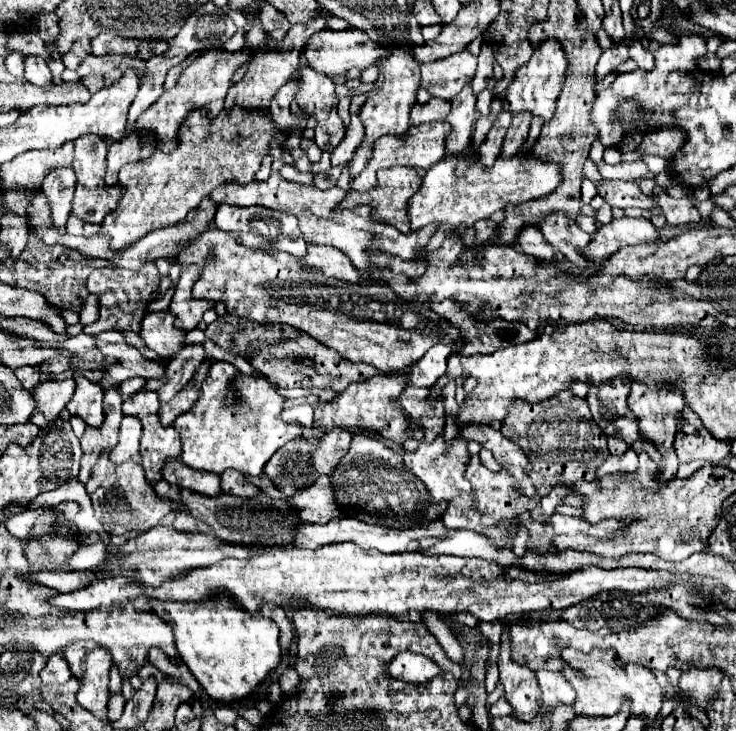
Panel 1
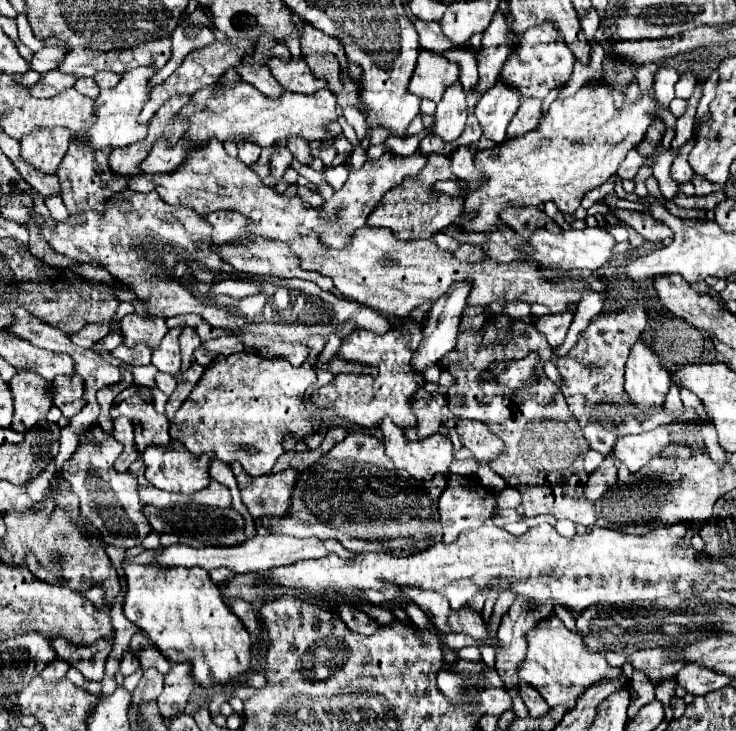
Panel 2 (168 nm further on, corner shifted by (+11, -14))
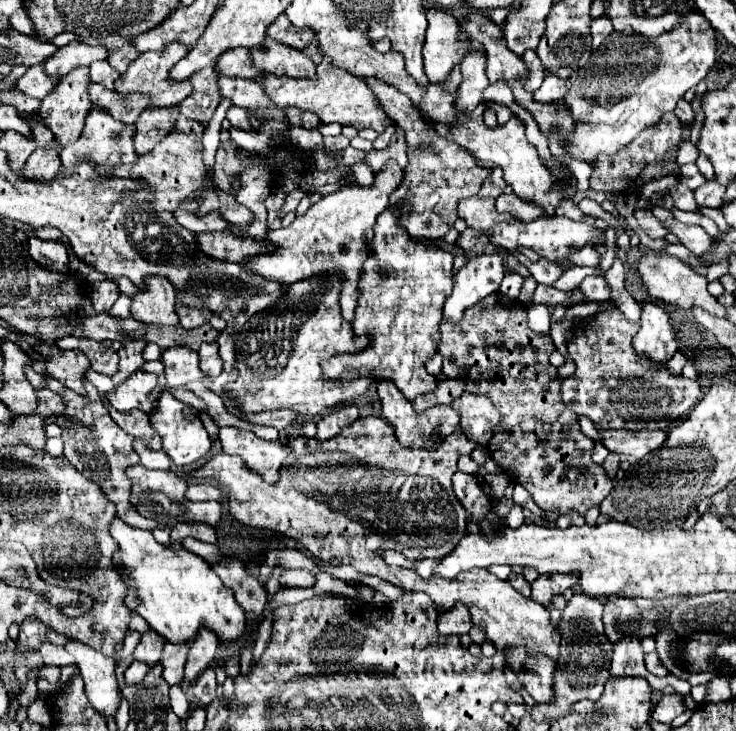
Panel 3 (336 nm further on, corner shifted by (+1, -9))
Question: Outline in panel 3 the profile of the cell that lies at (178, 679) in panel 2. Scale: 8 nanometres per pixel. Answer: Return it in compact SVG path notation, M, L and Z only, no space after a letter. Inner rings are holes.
M198 630L192 646L190 646L190 654L188 654L188 662L186 662L186 678L196 678L198 672L204 672L216 654L218 648L218 636L212 630Z

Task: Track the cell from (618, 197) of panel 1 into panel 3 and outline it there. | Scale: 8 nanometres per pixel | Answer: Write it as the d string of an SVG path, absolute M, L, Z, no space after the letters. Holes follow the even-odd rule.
M674 222L672 224L672 232L678 236L678 240L690 248L698 258L704 256L706 252L710 252L712 246L712 238L706 234L704 228L700 226L692 226L692 224L682 224L682 222Z

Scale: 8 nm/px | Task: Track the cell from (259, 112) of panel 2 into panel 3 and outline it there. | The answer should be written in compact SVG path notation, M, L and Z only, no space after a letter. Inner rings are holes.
M324 58L316 66L316 78L290 78L290 76L266 74L264 80L266 80L264 88L266 88L268 96L282 110L286 110L288 106L306 108L306 110L316 112L316 116L326 124L330 124L330 122L338 122L342 126L350 124L358 130L372 128L376 134L382 134L388 126L394 124L382 110L380 102L376 100L374 92L368 88L366 80L352 76L350 72L334 66L330 58Z

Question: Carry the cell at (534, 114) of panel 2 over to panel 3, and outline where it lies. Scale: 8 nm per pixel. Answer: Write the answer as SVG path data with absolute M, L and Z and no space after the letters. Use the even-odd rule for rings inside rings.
M548 72L542 86L534 92L534 100L536 102L554 102L554 100L562 100L566 94L566 80L558 78L554 72Z

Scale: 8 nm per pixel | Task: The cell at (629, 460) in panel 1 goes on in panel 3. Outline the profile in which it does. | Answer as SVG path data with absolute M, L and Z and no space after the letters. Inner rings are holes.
M608 454L608 458L604 460L604 470L610 478L616 478L616 472L620 470L620 456L618 454Z

